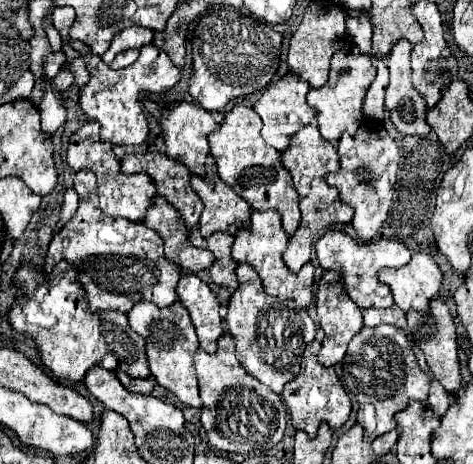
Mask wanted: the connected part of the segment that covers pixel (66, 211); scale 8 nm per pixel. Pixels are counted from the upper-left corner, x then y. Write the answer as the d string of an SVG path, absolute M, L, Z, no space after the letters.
M67 188L65 198L63 198L63 206L61 206L61 220L57 222L55 232L75 214L75 210L77 210L77 192L75 192L75 188Z

